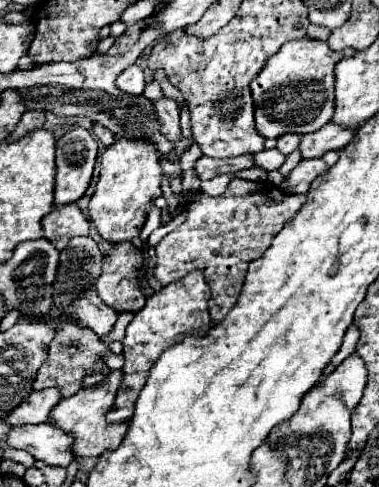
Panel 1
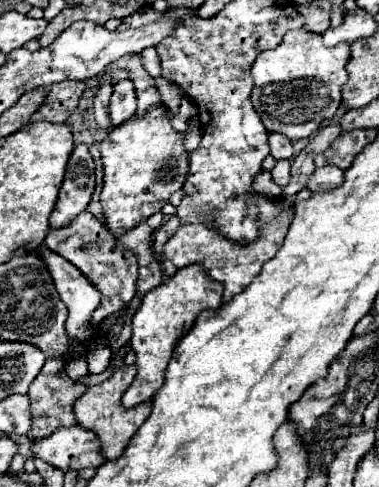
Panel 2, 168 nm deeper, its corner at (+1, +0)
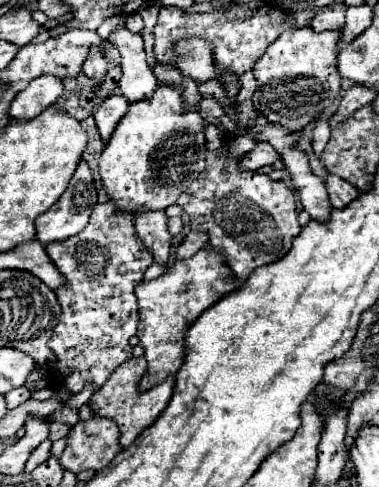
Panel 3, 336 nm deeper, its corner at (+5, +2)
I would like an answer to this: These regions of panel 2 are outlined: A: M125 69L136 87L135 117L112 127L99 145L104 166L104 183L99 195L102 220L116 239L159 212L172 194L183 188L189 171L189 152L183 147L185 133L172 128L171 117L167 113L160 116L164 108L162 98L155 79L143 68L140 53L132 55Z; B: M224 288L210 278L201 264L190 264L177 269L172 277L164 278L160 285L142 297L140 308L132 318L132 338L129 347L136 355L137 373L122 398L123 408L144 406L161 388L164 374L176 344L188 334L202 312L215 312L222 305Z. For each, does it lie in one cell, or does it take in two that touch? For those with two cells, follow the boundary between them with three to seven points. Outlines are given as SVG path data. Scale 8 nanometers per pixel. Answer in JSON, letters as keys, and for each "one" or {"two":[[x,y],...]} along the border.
{"A":{"two":[[162,108],[154,106],[146,115],[135,117]]},"B":"one"}

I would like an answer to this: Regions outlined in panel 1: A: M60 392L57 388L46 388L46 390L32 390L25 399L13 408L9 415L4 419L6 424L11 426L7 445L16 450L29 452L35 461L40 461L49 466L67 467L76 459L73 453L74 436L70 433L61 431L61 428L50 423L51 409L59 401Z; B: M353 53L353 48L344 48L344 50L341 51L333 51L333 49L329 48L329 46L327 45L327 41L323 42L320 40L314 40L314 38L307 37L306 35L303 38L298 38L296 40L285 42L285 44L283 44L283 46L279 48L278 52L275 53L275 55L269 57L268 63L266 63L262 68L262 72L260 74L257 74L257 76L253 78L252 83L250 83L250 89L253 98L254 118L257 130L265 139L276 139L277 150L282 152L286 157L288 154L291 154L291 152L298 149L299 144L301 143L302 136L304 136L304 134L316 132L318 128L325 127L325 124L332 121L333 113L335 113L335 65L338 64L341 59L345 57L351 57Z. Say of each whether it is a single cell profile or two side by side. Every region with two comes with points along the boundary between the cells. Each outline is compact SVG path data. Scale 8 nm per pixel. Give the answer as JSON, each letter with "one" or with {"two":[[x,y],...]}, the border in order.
{"A":{"two":[[49,421],[30,424],[11,427]]},"B":{"two":[[301,137],[297,133],[284,133],[276,139]]}}

